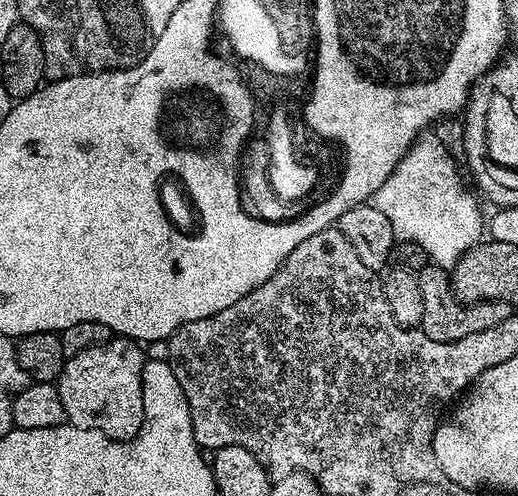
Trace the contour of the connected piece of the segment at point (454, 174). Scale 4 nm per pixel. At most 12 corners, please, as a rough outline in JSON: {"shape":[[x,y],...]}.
{"shape":[[437,135],[373,194],[400,241],[452,269],[483,221]]}

